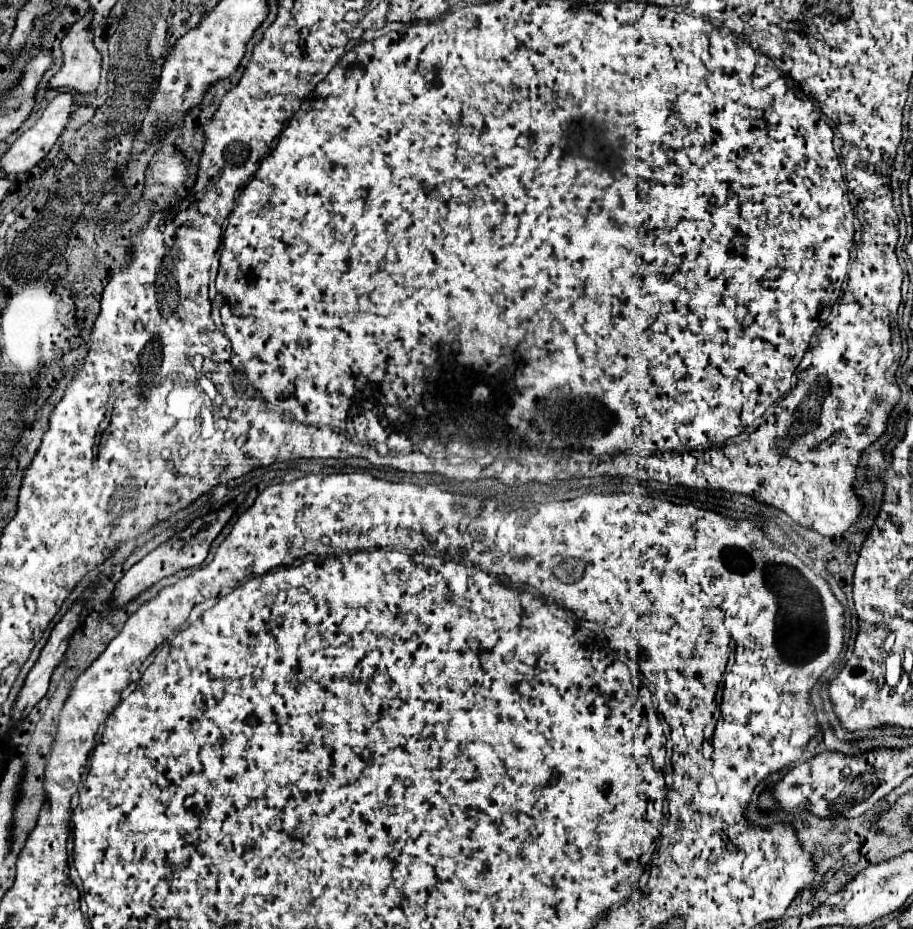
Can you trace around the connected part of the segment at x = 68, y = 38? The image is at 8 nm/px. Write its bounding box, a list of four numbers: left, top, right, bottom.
[48,12,100,94]

